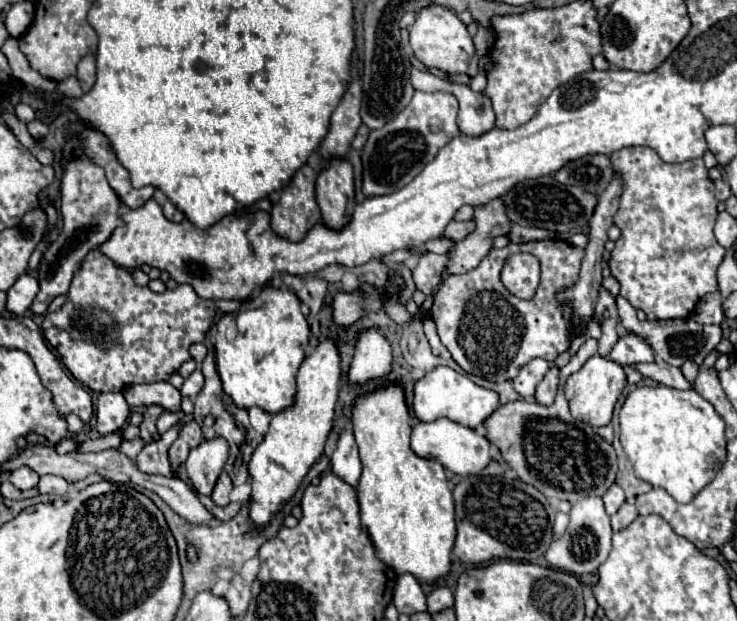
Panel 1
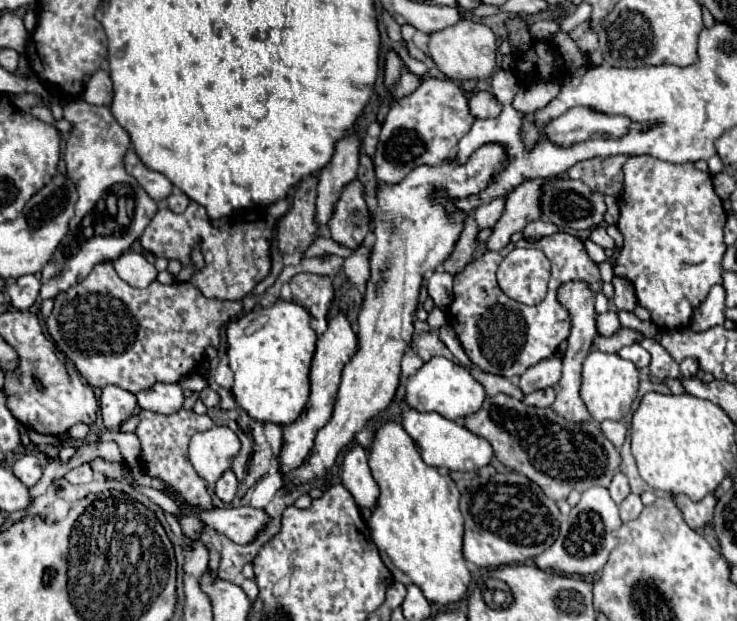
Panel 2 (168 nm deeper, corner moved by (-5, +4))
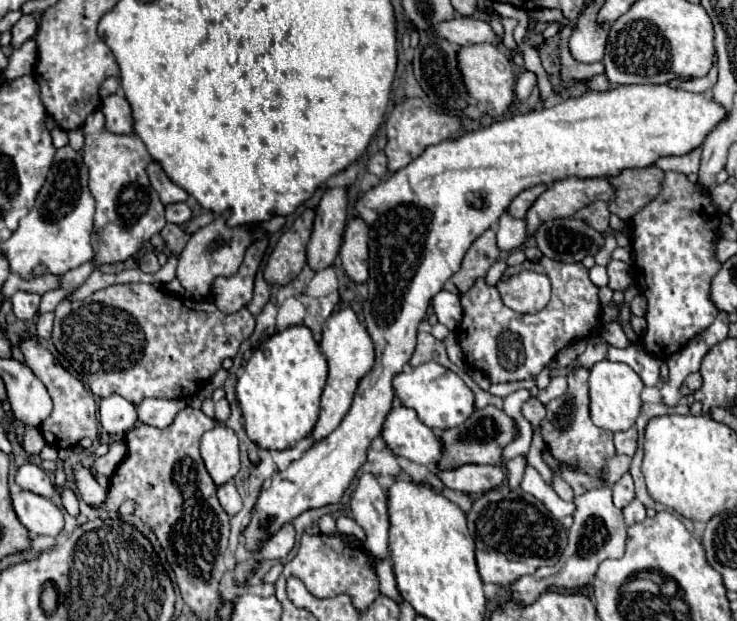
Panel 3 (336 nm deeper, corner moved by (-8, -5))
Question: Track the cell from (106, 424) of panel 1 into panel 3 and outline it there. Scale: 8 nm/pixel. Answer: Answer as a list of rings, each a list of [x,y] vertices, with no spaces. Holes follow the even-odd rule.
[[[110,395],[100,401],[100,423],[106,433],[122,437],[136,425],[136,407],[120,395]]]

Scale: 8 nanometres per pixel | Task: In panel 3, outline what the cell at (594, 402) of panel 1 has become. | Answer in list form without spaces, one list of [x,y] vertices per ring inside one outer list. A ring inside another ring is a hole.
[[[608,359],[596,363],[590,371],[590,411],[592,421],[608,431],[626,431],[636,423],[640,413],[640,393],[644,389],[642,379],[626,367],[626,363],[612,363]]]

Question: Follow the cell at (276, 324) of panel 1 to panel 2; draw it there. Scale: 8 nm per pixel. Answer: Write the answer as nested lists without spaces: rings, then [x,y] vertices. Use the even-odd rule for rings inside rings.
[[[275,300],[271,306],[265,308],[265,312],[269,314],[269,322],[259,328],[257,332],[253,332],[251,336],[245,334],[237,334],[235,338],[229,336],[227,338],[227,356],[229,356],[229,366],[233,370],[235,376],[235,384],[233,384],[233,396],[237,400],[237,404],[255,420],[259,422],[273,422],[279,426],[291,424],[299,418],[299,414],[305,408],[305,402],[309,398],[309,366],[311,366],[311,358],[315,352],[315,330],[311,328],[311,316],[309,312],[297,304],[297,302],[289,302],[289,300]]]

